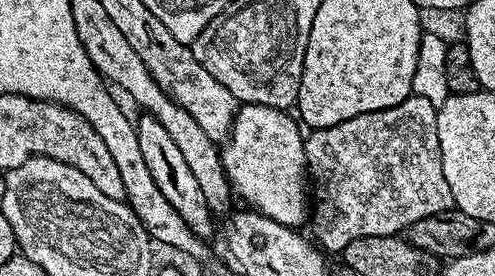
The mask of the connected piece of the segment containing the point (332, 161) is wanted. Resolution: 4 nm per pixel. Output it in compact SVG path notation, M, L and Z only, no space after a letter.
M410 94L400 105L392 105L388 109L369 111L360 117L352 117L348 121L340 121L340 125L331 127L320 127L311 130L305 136L306 140L306 166L308 168L308 179L312 184L312 210L308 216L309 226L314 226L313 238L317 246L323 252L340 253L349 243L360 237L380 237L381 235L398 235L405 232L420 217L432 217L432 213L449 211L454 207L452 189L448 189L448 181L444 177L444 165L440 153L440 141L438 140L438 108L432 105L432 101L424 101L424 97Z

